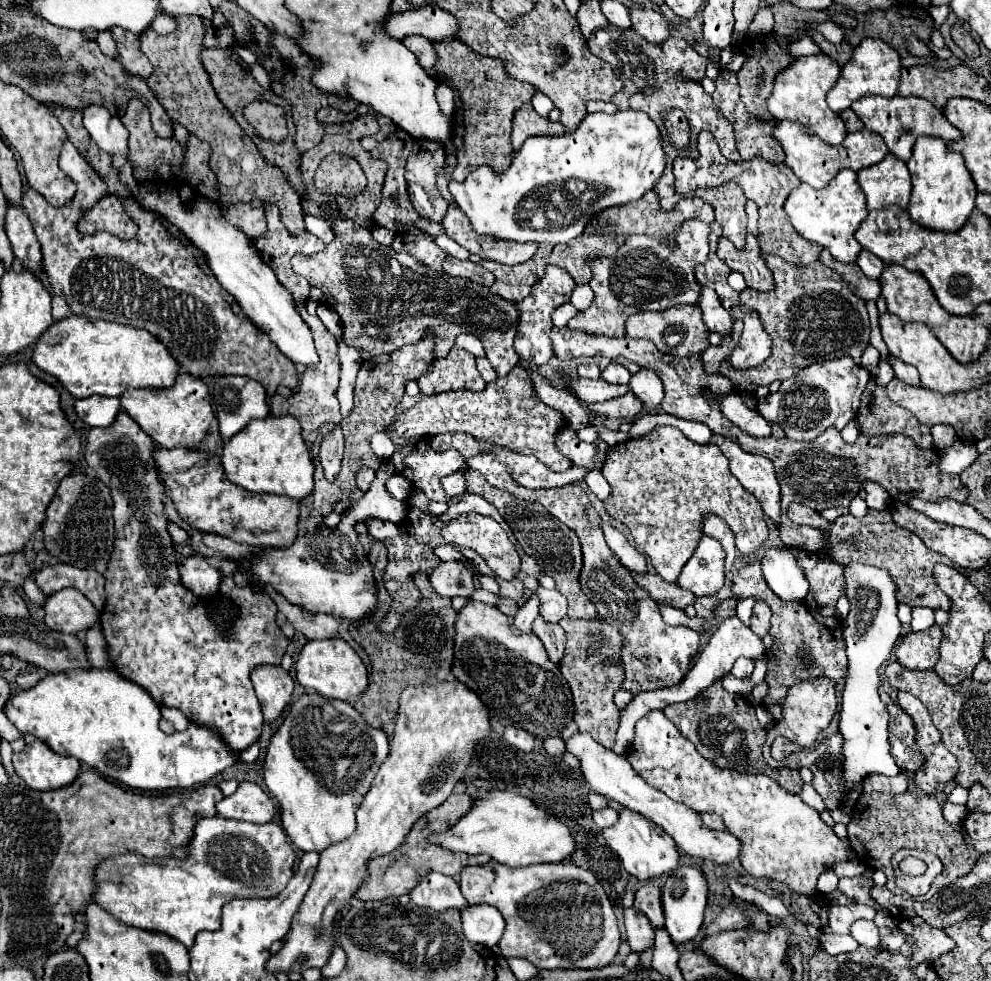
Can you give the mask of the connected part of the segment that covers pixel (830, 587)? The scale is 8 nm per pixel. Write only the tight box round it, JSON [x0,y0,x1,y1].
[805,560,845,616]

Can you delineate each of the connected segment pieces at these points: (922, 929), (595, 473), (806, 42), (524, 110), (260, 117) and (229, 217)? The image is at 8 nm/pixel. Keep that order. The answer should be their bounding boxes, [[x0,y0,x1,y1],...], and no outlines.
[[913,924,955,962],[585,470,611,498],[787,36,821,58],[511,104,565,150],[243,100,289,142],[221,200,267,240]]

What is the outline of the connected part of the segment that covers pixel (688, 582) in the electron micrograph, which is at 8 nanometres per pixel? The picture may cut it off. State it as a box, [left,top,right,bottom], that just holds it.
[677,536,725,596]

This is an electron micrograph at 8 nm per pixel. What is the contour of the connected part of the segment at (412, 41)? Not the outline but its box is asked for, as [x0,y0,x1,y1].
[401,34,435,70]

